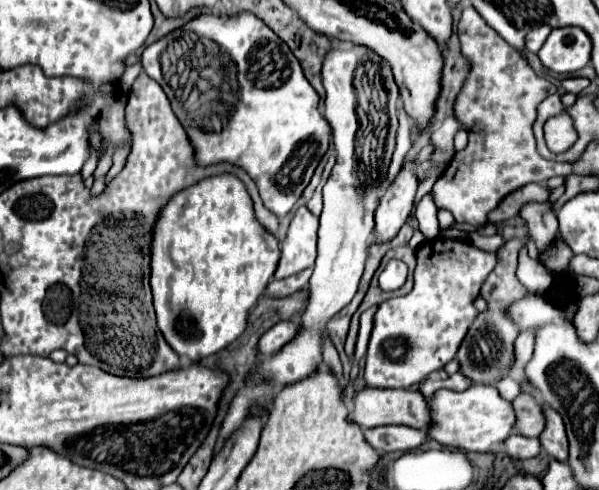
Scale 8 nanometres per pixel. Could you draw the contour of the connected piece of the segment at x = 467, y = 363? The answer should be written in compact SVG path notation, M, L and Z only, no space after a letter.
M512 237L508 239L498 251L498 263L494 267L494 271L486 277L484 285L482 285L482 297L486 299L488 307L486 311L478 313L474 323L470 325L464 341L458 347L458 361L460 361L460 373L470 381L470 383L482 383L482 385L494 385L498 383L502 377L508 375L512 363L514 363L514 341L520 335L518 325L512 321L512 317L508 315L508 309L514 301L524 299L526 295L530 295L530 291L518 281L516 277L516 269L518 269L518 255L520 249L524 247L524 239Z

